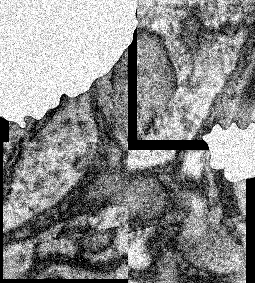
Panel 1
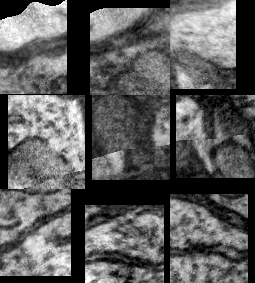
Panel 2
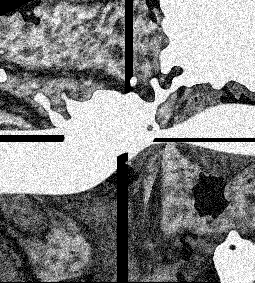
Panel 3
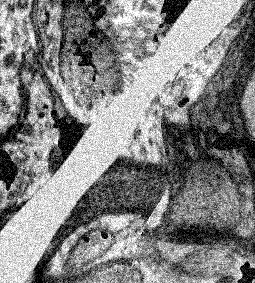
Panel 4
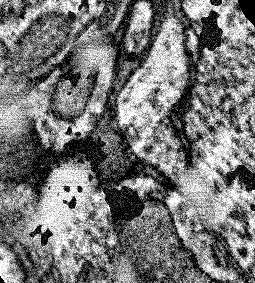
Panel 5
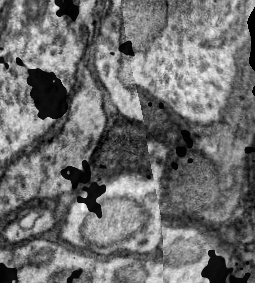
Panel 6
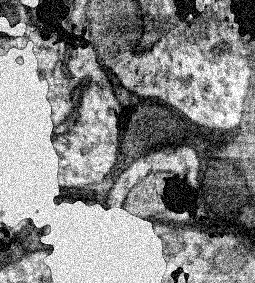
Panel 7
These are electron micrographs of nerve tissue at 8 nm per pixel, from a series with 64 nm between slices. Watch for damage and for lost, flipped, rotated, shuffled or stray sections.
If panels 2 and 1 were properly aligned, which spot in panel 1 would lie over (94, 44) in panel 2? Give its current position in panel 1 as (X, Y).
(237, 194)

